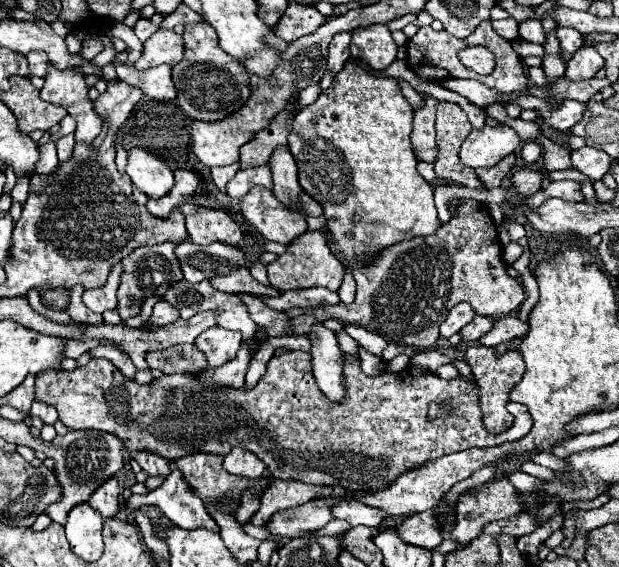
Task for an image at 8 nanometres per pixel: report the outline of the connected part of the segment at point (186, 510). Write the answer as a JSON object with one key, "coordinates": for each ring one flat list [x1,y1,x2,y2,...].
{"coordinates":[[169,462,169,466,171,466,171,474,165,478,165,482,157,490,153,490,145,496,133,494,127,500,127,506,139,508,143,504,153,504,153,506,159,506,163,510,163,514,175,526,179,526,183,530,207,528,207,530,219,532,219,526,207,512,205,504,197,498,197,494,193,494,193,490,189,490,189,486,185,486,181,472,177,472,177,466,173,466,173,462]]}

